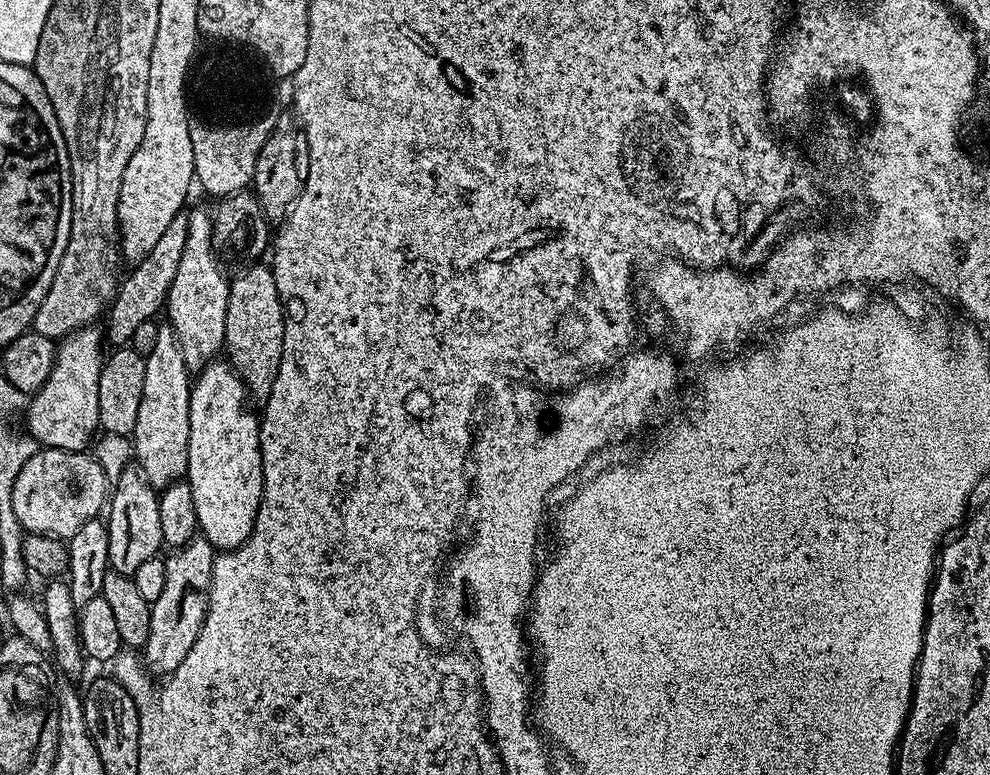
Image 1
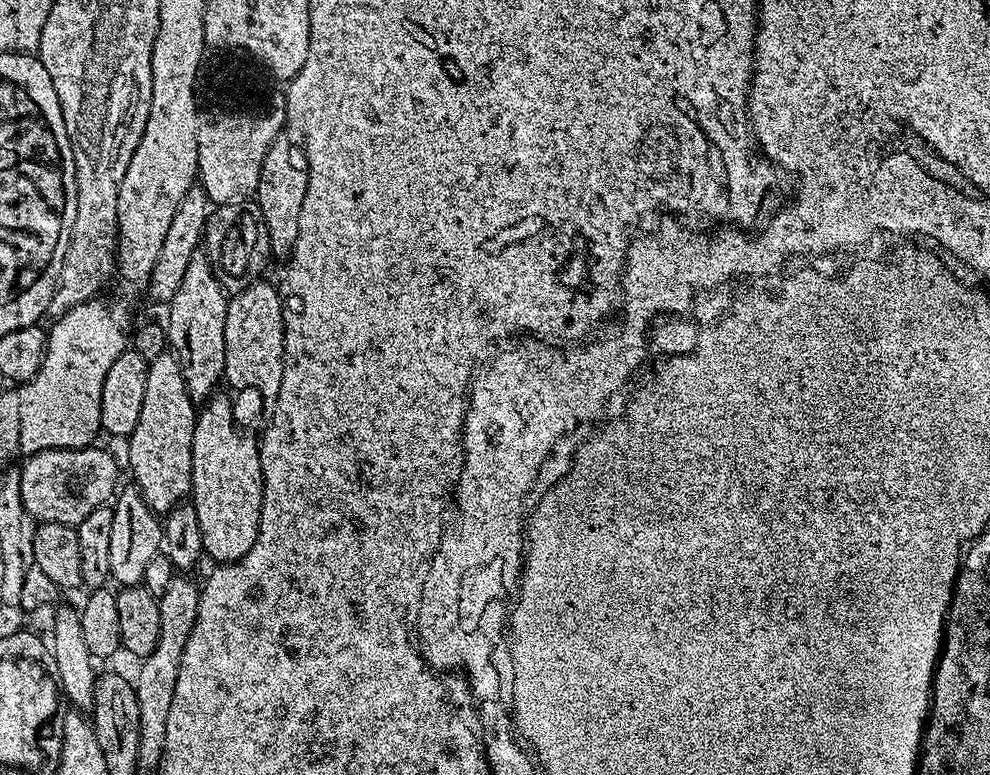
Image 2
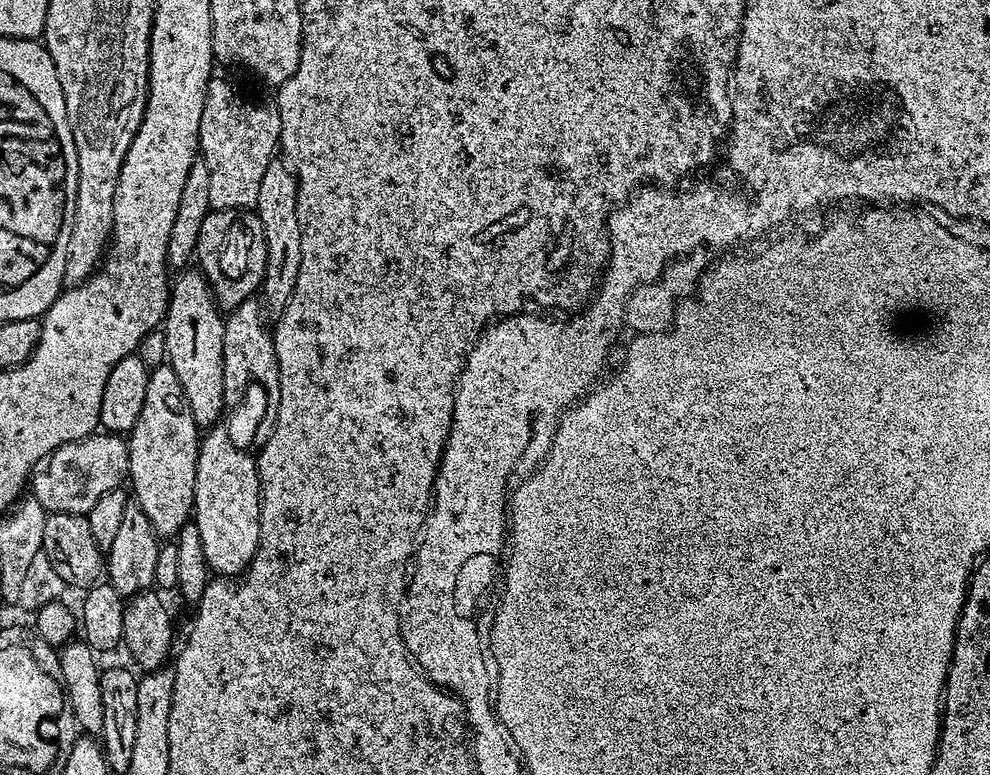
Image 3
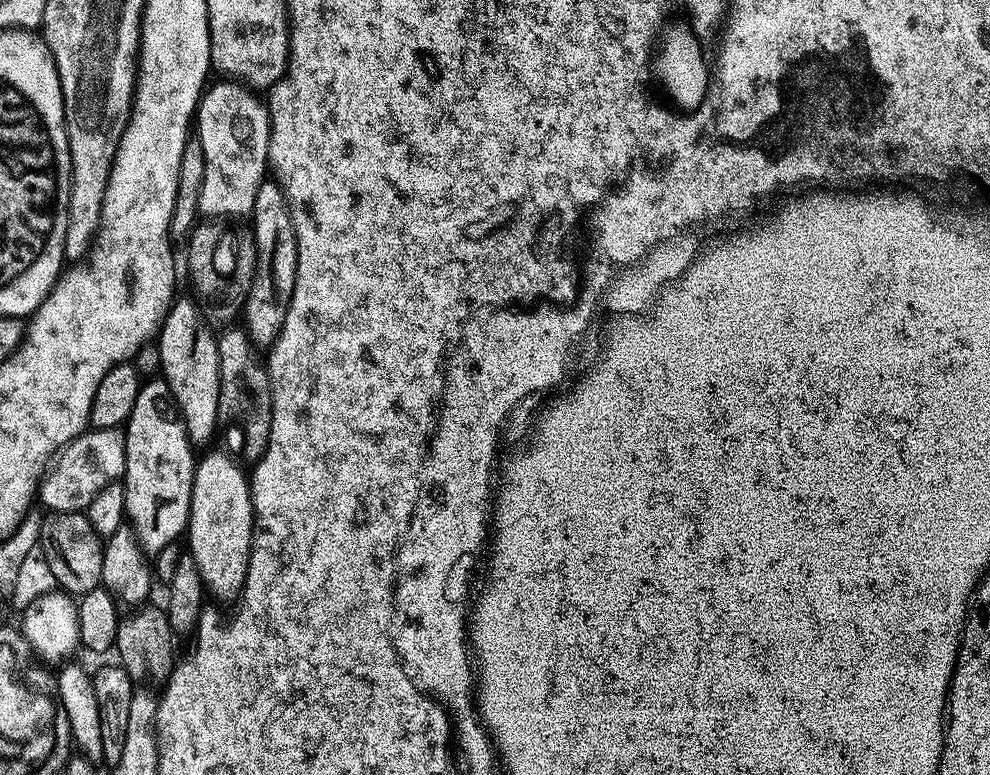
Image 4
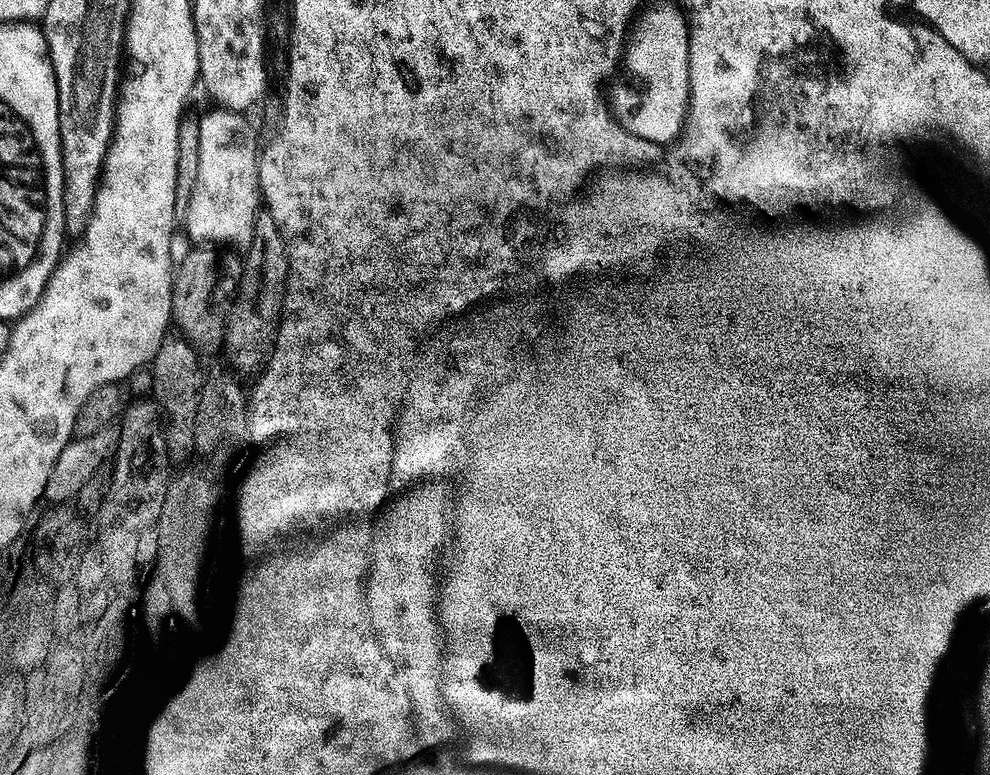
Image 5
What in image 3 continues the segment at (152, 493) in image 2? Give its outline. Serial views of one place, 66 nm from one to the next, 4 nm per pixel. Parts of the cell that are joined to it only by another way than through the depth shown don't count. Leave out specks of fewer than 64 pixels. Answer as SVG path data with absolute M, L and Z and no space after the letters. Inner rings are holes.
M167 362L159 364L158 367L151 369L148 373L148 385L146 386L146 398L142 398L142 408L141 413L138 414L138 420L134 422L132 431L127 433L126 443L128 446L128 474L127 479L132 480L132 492L130 488L130 496L134 499L135 507L140 509L140 513L146 518L146 522L149 527L152 528L153 533L157 537L163 538L163 536L168 536L164 538L172 538L177 535L181 528L185 524L189 523L190 517L194 512L194 486L196 485L196 471L198 470L198 454L200 453L200 441L201 435L198 433L196 423L194 418L188 410L188 404L184 401L183 394L180 393L180 383L178 382L178 374L174 374L170 365Z

